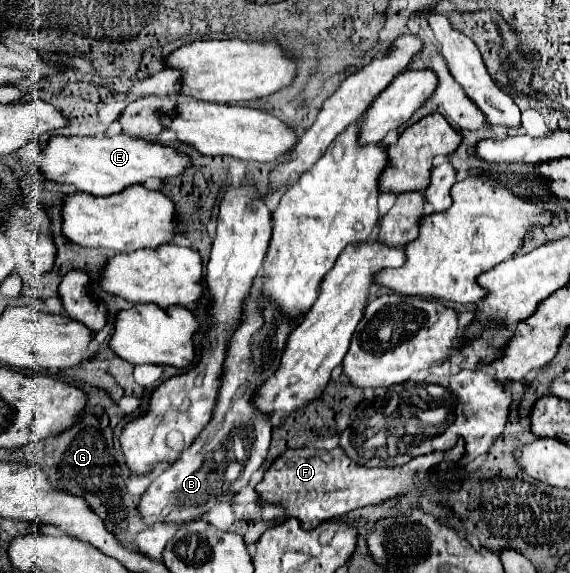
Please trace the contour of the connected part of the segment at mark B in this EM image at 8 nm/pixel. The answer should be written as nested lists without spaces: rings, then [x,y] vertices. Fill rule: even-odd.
[[[252,289],[242,305],[242,319],[236,327],[226,361],[220,377],[218,399],[212,411],[212,419],[206,429],[194,439],[194,443],[182,451],[182,455],[172,463],[164,473],[154,477],[150,487],[140,499],[142,517],[162,517],[162,521],[188,523],[194,517],[202,515],[218,501],[230,501],[232,495],[240,491],[242,485],[248,485],[254,471],[266,459],[272,435],[270,417],[256,407],[252,407],[252,397],[256,389],[270,379],[280,367],[280,359],[286,347],[286,339],[300,319],[286,317],[272,299],[260,295],[258,289]],[[230,465],[240,465],[238,477],[230,477]]]

